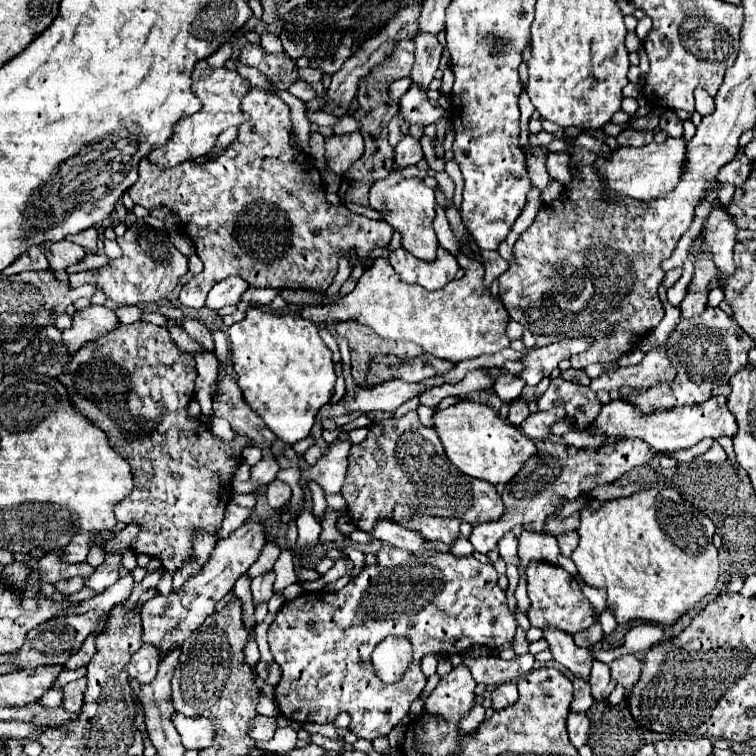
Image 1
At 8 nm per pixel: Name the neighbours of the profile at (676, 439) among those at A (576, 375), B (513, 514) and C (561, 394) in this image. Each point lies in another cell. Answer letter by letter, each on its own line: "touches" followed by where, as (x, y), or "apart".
A: apart
B: touches (638, 439)
C: touches (594, 418)

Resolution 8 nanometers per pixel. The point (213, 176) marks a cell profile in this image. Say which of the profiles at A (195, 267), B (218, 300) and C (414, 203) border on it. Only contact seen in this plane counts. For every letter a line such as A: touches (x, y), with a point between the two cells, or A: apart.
A: touches (198, 272)
B: touches (222, 280)
C: touches (388, 224)

